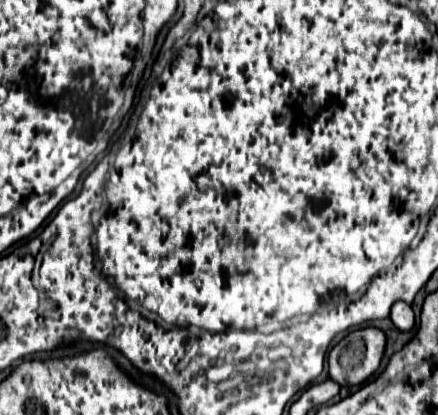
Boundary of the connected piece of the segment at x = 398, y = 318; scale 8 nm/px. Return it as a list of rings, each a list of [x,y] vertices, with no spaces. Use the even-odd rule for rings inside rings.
[[[401,300],[395,302],[393,308],[391,308],[391,322],[395,324],[397,330],[409,332],[413,328],[413,324],[415,324],[415,316],[413,316],[411,306],[405,304],[405,302],[401,302]]]

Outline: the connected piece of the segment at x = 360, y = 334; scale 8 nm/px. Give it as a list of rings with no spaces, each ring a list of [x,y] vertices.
[[[359,328],[347,334],[329,352],[329,376],[339,386],[363,384],[381,364],[385,334],[379,328]]]

